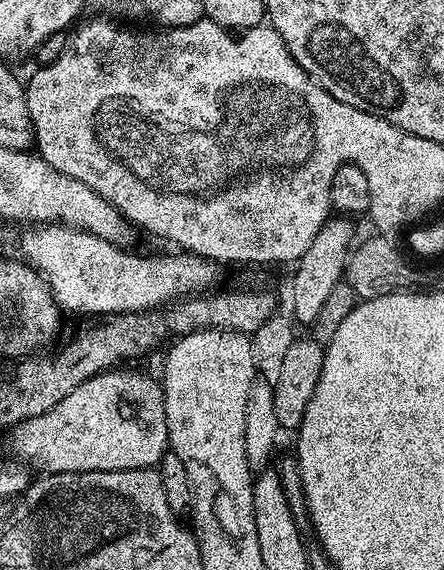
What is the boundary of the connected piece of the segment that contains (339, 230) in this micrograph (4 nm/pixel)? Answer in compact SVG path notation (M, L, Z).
M331 218L324 222L317 237L313 237L313 241L309 241L309 249L305 249L305 253L301 253L301 257L294 264L289 275L293 279L294 288L293 313L296 324L299 325L314 324L317 313L321 313L321 305L325 305L326 298L333 290L333 285L337 285L344 278L347 270L347 257L356 242L355 227L351 224L354 222L350 218Z

